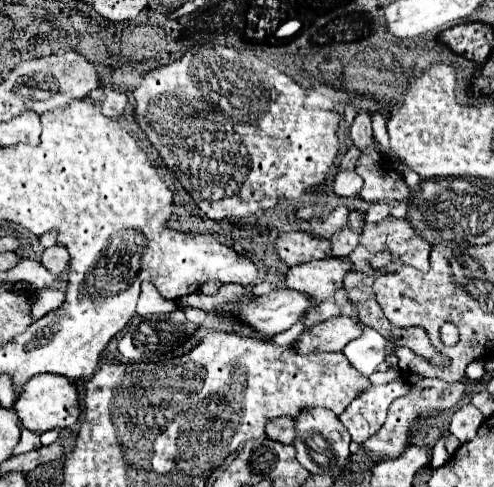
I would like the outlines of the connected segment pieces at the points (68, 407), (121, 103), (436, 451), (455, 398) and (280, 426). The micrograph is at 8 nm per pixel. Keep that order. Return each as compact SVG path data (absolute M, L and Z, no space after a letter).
M40 374L24 384L24 392L18 396L14 410L24 428L32 432L46 432L46 430L64 430L78 422L82 408L80 408L80 394L74 380L58 376L58 374Z
M104 86L104 100L102 100L102 112L110 118L116 118L116 116L122 116L126 104L128 104L128 98L124 92L118 92L114 90L112 86Z
M444 430L442 436L440 436L440 440L436 442L436 446L432 448L432 462L430 462L432 468L440 468L440 466L444 466L444 464L448 462L448 458L450 458L450 454L448 454L448 450L446 450L448 436L450 436L450 432Z
M424 378L424 380L414 380L412 382L414 390L404 396L404 398L398 398L392 402L390 410L388 410L388 418L384 422L384 426L370 438L364 442L364 448L370 452L370 456L378 462L378 458L398 458L406 444L408 444L408 430L412 426L412 422L416 420L416 414L432 414L436 416L440 410L450 410L450 408L456 408L464 396L466 396L466 382L446 382L446 380L440 380L440 378Z
M286 416L274 418L266 426L266 434L268 434L268 438L278 440L282 444L294 444L294 440L296 440L296 422L294 422L294 418L286 418Z

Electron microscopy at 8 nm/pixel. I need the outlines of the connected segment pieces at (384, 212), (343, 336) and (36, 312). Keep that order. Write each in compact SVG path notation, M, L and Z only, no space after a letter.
M376 202L366 210L366 222L380 222L384 218L388 218L392 206L386 202Z
M334 316L318 326L312 326L310 330L306 330L304 334L300 334L300 338L296 340L296 348L300 350L300 354L312 354L312 352L338 352L344 350L344 346L352 340L358 338L364 332L364 324L360 320L352 320L348 316Z
M42 288L34 294L34 304L32 304L32 316L38 320L44 314L52 312L60 302L64 300L64 292L56 288Z

